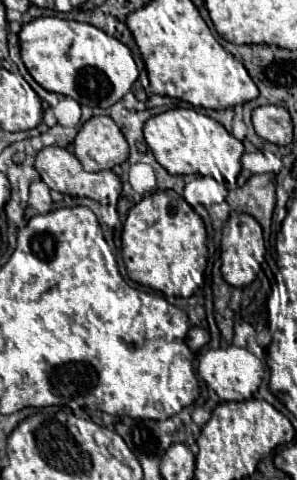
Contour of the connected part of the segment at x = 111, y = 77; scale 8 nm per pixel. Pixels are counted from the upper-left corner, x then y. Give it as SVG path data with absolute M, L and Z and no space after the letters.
M54 16L36 18L22 26L20 54L30 76L48 92L70 96L82 106L110 108L138 78L138 68L128 46L92 24L60 20Z

